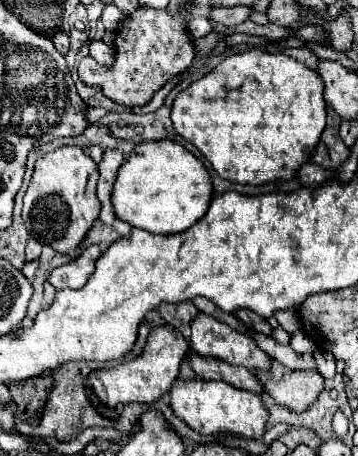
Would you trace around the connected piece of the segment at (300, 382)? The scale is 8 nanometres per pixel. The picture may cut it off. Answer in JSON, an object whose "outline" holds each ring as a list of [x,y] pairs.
{"outline":[[[273,361],[269,371],[257,371],[265,393],[291,411],[305,411],[323,391],[323,377],[317,371],[291,371]]]}

